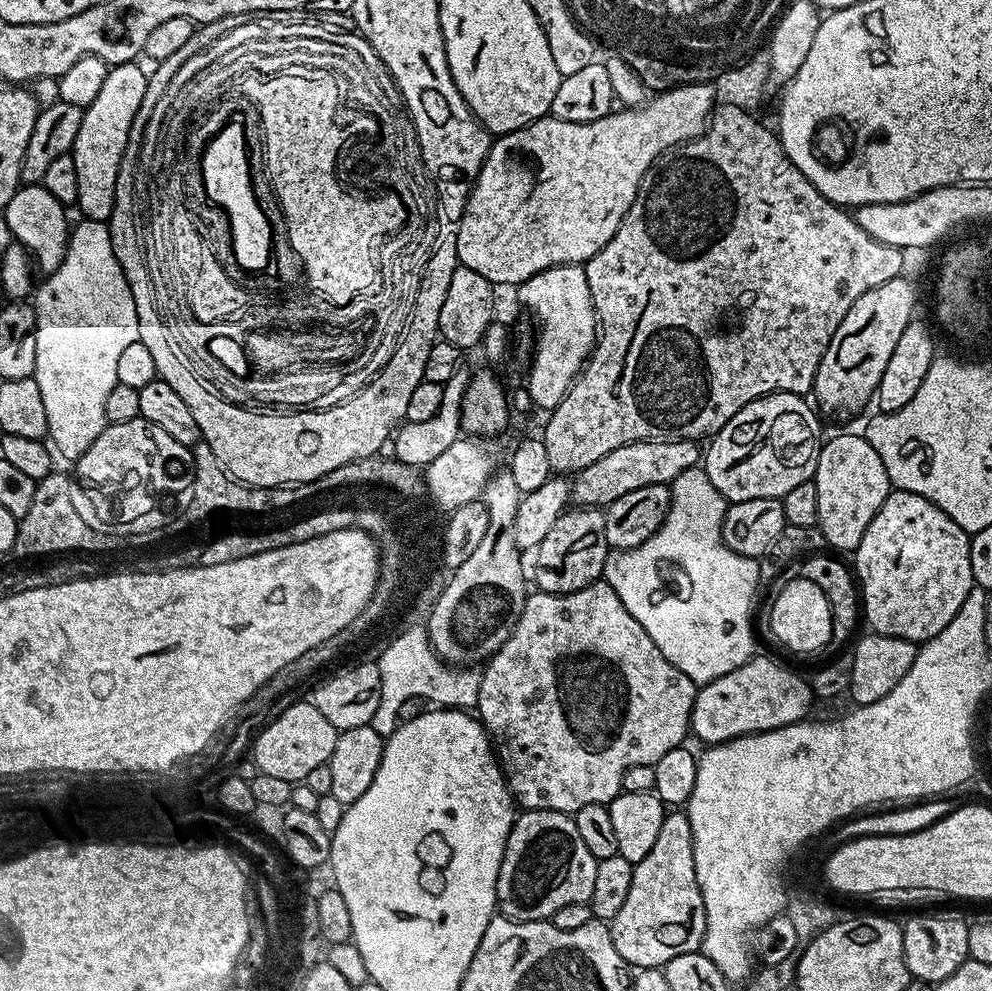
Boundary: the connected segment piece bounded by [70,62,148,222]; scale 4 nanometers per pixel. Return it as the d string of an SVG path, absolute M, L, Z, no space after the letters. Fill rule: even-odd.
M133 62L109 67L106 82L102 82L102 90L98 90L98 98L94 98L94 102L90 102L90 106L83 109L82 124L70 151L78 174L76 204L92 222L106 222L112 216L118 170L124 157L126 142L130 138L130 126L146 94L148 72L138 65L139 63Z

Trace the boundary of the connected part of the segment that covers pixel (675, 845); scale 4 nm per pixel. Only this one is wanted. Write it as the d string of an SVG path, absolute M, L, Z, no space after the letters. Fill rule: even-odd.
M672 810L658 829L658 842L632 870L626 903L610 922L614 950L633 969L663 969L670 958L695 952L703 945L706 914L694 870L694 838L687 811Z

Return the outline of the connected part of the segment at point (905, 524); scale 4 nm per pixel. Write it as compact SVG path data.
M889 491L886 502L874 514L854 553L854 572L862 593L862 616L873 633L923 642L934 638L958 614L973 588L970 570L969 533L964 532L938 506L918 494Z

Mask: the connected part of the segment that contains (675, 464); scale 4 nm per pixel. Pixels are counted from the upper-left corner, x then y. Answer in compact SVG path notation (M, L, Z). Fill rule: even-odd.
M694 440L630 442L626 446L618 446L618 450L610 450L610 454L598 458L598 462L575 473L571 503L581 508L603 510L622 498L622 494L630 494L630 490L642 490L642 486L671 485L678 474L697 467L701 460L701 445Z

